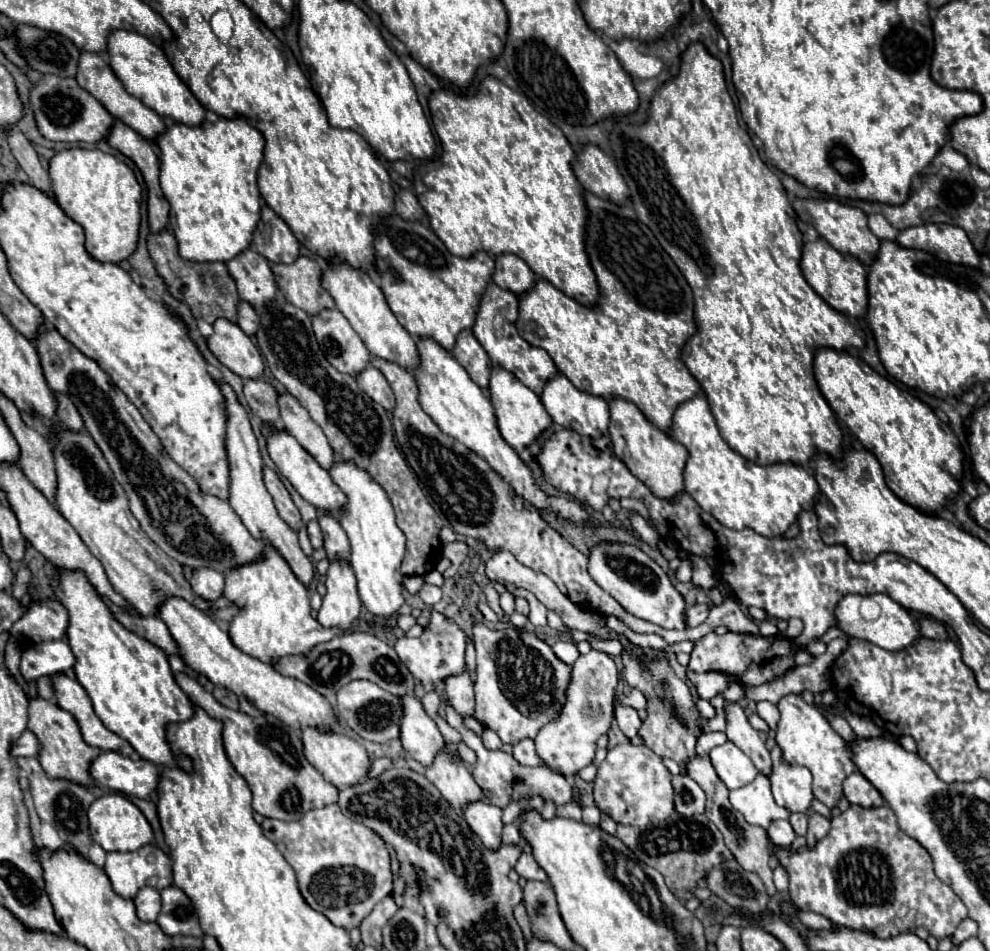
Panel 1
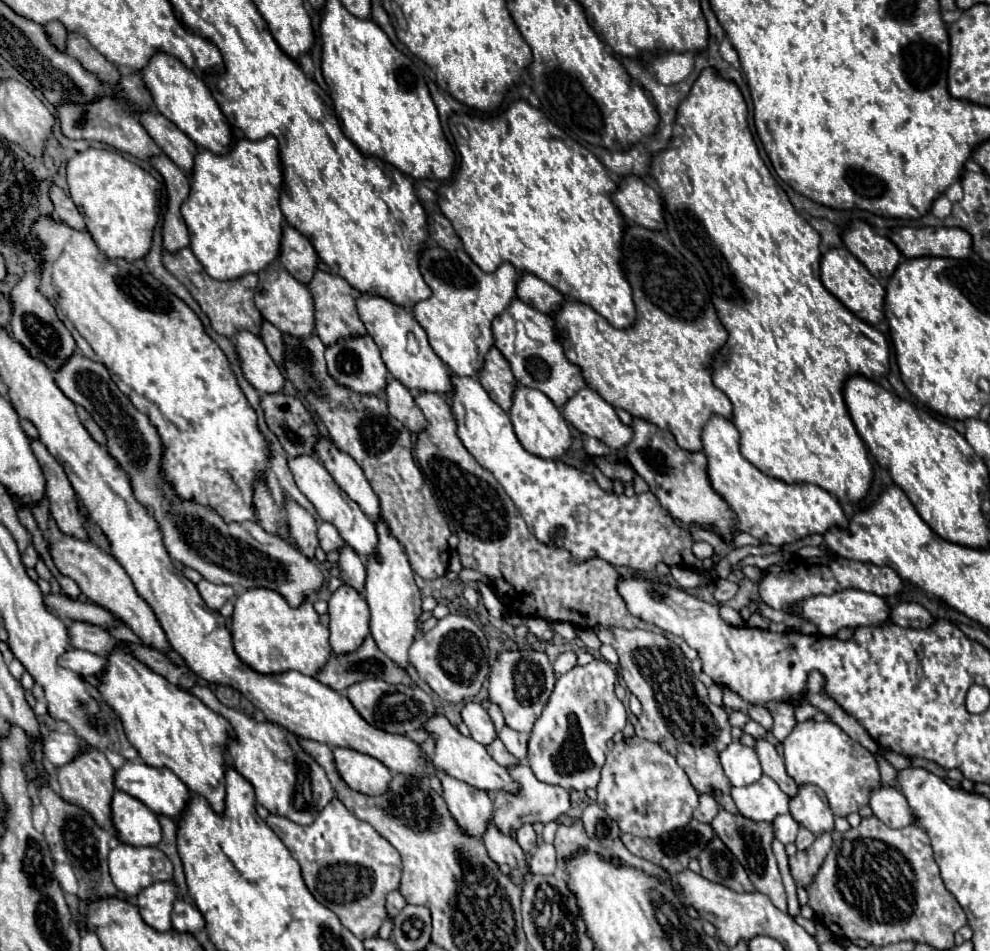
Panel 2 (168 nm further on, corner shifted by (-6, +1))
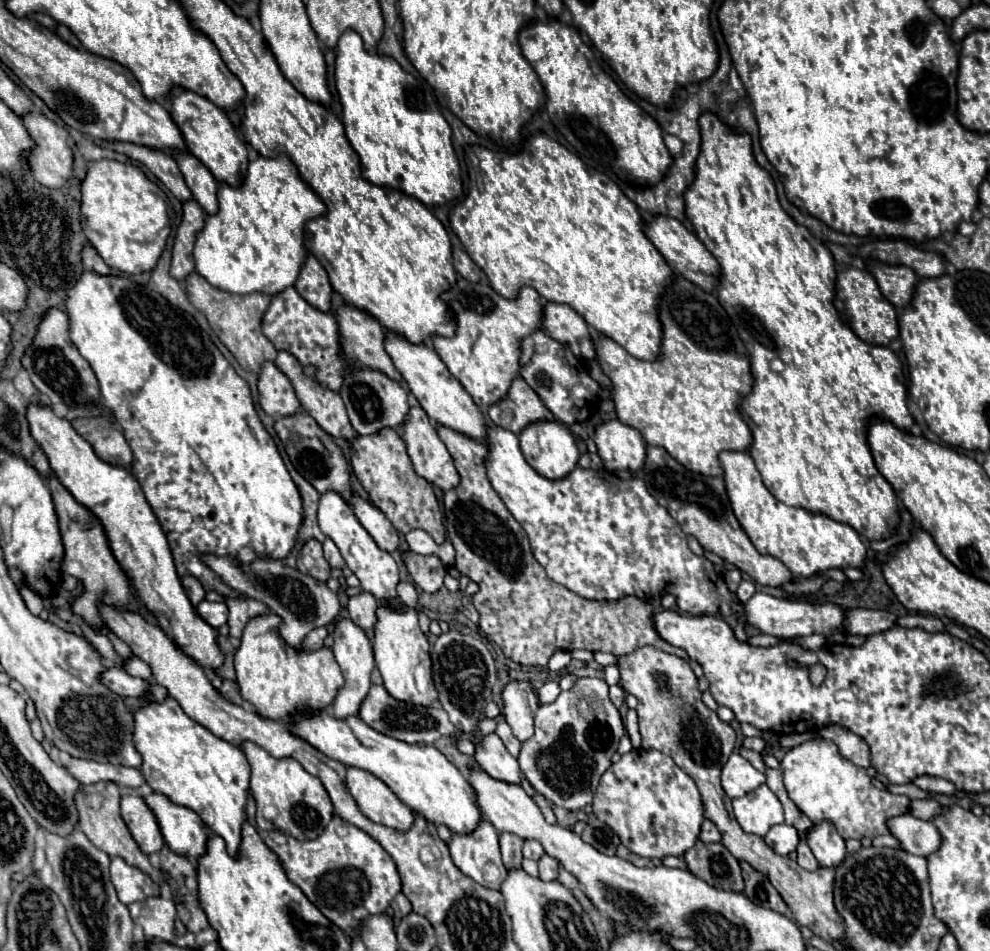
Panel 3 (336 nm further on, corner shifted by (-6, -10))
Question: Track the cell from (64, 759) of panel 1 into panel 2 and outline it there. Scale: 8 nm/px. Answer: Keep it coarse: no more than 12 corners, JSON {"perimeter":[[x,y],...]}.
{"perimeter":[[101,751],[59,767],[61,797],[113,833],[115,769]]}

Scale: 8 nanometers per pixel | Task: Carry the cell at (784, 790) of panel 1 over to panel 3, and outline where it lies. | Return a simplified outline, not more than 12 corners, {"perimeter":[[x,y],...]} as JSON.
{"perimeter":[[829,820],[813,824],[803,840],[821,866],[845,858],[845,840]]}

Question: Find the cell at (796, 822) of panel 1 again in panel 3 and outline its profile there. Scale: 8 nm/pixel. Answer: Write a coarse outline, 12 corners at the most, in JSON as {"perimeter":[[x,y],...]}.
{"perimeter":[[801,840],[797,846],[797,864],[805,870],[819,868],[811,848]]}

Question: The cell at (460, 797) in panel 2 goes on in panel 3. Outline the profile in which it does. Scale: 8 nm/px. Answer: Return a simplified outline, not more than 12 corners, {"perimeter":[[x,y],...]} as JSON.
{"perimeter":[[479,820],[471,834],[451,834],[455,866],[499,890],[503,868],[497,830]]}

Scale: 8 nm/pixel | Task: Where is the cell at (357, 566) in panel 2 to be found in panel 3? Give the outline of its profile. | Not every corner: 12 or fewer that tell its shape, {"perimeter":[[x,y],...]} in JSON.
{"perimeter":[[359,592],[347,602],[347,612],[369,638],[373,636],[377,600]]}

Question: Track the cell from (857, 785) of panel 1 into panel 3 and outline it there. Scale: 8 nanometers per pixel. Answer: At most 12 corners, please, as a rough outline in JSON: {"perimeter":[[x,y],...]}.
{"perimeter":[[909,812],[887,820],[903,850],[929,856],[941,844],[931,822]]}

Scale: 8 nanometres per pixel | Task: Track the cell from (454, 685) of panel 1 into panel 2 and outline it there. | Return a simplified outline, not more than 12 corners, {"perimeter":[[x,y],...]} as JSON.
{"perimeter":[[465,703],[461,715],[471,737],[487,747],[495,725],[479,703]]}

